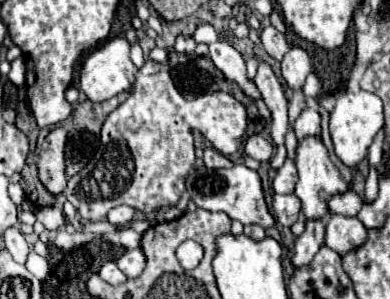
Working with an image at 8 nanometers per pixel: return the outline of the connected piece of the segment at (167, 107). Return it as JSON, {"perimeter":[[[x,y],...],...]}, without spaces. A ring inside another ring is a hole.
{"perimeter":[[[147,60],[137,72],[137,80],[127,100],[104,121],[101,128],[103,148],[97,148],[93,160],[69,178],[63,192],[65,198],[91,222],[105,220],[107,212],[119,204],[127,204],[143,214],[175,206],[185,192],[185,176],[195,162],[193,128],[221,154],[229,156],[243,146],[247,110],[239,100],[222,91],[202,93],[188,100],[173,86],[167,64]]]}

